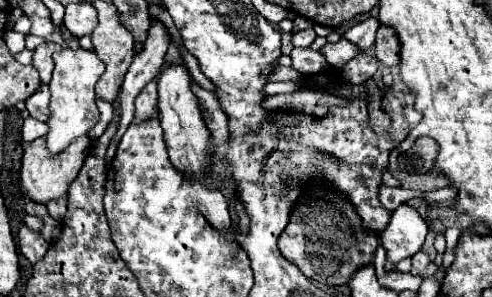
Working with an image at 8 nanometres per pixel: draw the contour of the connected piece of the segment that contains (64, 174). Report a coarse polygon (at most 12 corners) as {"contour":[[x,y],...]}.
{"contour":[[45,137],[27,143],[21,185],[27,199],[47,205],[67,197],[81,171],[89,137],[61,155]]}

